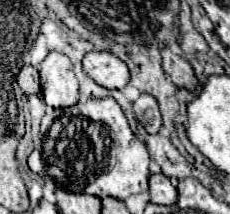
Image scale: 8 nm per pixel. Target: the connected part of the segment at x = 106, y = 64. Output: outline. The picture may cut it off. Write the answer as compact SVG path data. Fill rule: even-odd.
M92 51L84 55L84 71L106 89L124 89L130 81L128 67L110 51Z

